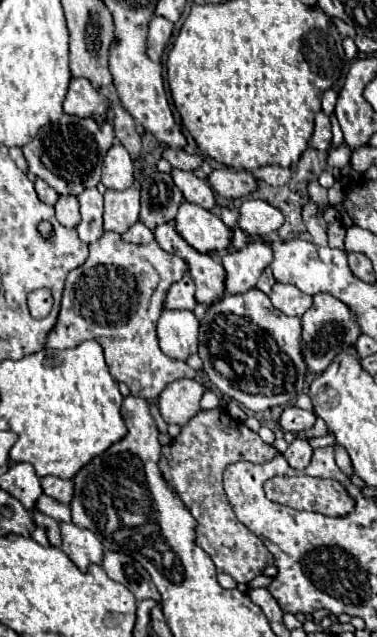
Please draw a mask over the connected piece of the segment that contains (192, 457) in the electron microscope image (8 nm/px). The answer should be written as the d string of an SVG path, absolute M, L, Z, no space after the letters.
M225 405L215 409L201 409L181 433L161 449L161 473L171 483L171 487L185 501L187 509L197 519L197 545L209 553L219 573L231 575L237 583L249 583L263 573L265 567L273 565L273 555L263 545L263 541L253 535L233 513L225 491L223 491L223 471L227 465L237 461L271 461L279 451L273 445L261 441L261 437L247 429L241 421L235 421Z

